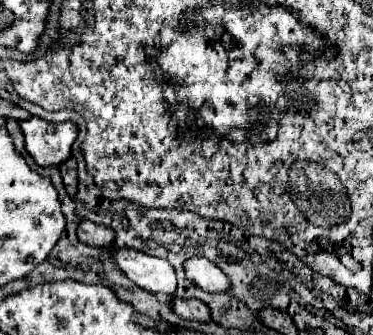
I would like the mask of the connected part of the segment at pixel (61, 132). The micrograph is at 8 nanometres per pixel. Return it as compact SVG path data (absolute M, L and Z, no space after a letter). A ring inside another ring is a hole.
M31 117L19 123L25 135L25 149L37 165L61 165L71 157L71 147L77 139L77 125L73 121L47 123Z

